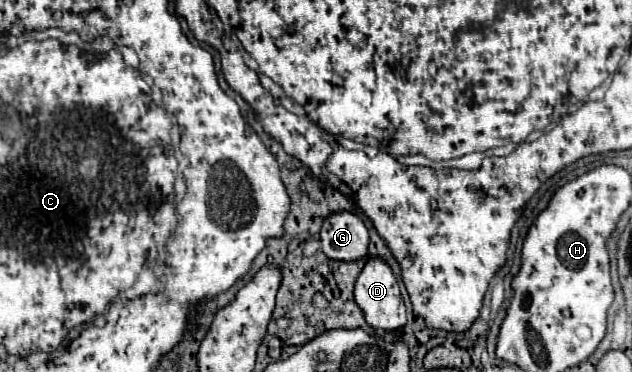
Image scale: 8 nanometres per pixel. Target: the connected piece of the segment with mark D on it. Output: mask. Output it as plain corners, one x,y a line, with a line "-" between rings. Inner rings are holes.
368,258
366,266
362,268
362,272
360,272
358,280
356,280
354,300
362,308
362,312
366,316
366,322
372,328
398,330
398,328
402,328
406,324
406,310
404,310
404,302
400,298
398,280
396,280
392,268
382,258

